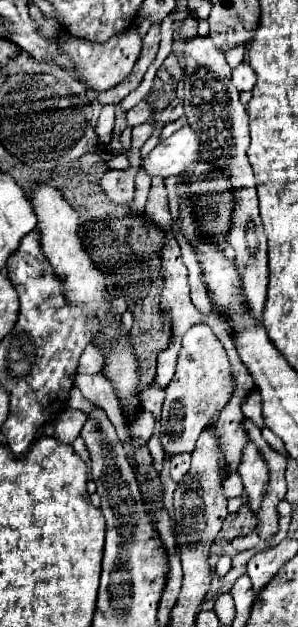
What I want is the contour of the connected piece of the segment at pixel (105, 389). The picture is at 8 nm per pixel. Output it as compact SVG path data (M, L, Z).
M77 374L75 386L81 390L81 394L83 394L87 400L95 402L97 406L101 406L101 408L107 412L109 420L111 420L113 426L117 428L119 438L123 440L127 459L134 469L136 462L129 446L130 433L128 430L125 430L125 422L123 422L123 416L121 416L121 410L119 410L119 402L117 402L117 398L115 398L115 392L111 390L111 384L105 382L103 378L105 378L103 374Z

